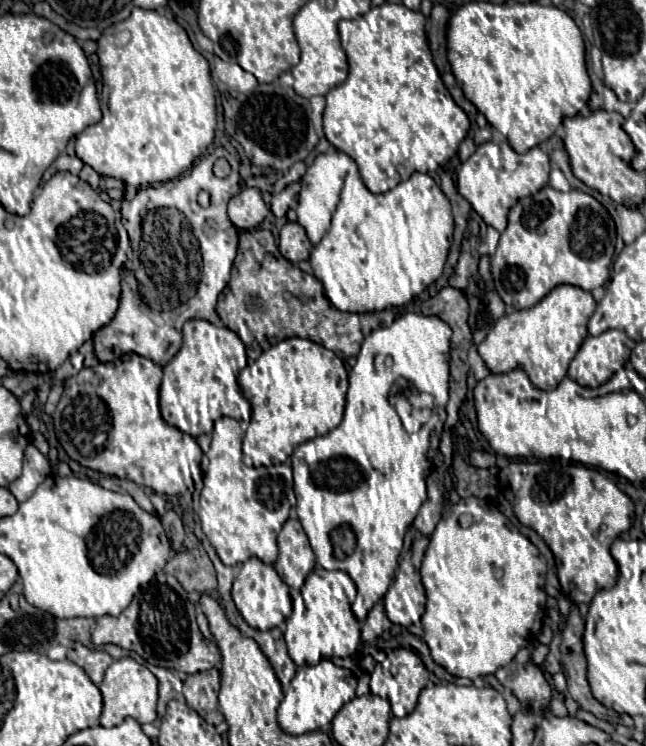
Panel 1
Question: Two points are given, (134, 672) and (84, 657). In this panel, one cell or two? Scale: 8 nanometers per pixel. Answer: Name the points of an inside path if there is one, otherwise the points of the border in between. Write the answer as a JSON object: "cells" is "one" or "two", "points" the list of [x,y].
{"cells":"two","points":[[99,687],[101,685],[101,682],[103,681],[104,673],[107,671],[107,668],[109,668],[109,666],[114,662],[114,660]]}

